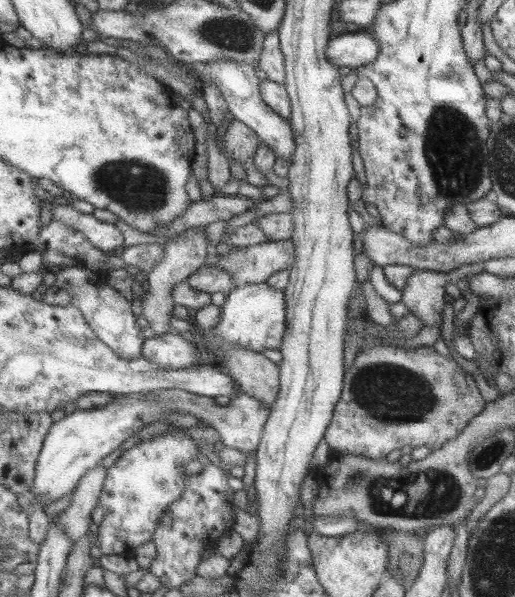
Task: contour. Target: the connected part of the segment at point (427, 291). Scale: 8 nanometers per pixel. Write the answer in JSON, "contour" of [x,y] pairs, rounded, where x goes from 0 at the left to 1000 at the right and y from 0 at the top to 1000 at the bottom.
{"contour":[[[889,449],[868,456],[810,452],[781,484],[781,508],[808,529],[823,548],[858,546],[866,479],[895,467]]]}

